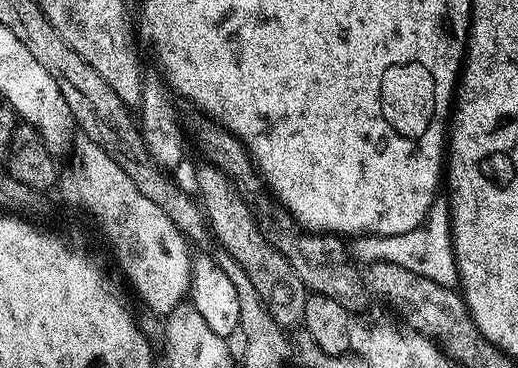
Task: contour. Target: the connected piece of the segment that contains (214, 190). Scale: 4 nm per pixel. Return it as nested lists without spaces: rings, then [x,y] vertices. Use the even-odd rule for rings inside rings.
[[[210,165],[200,166],[200,171],[195,175],[195,183],[203,194],[201,206],[205,212],[206,222],[209,224],[209,231],[219,238],[221,246],[227,250],[226,254],[245,269],[245,277],[253,281],[253,289],[262,297],[268,313],[285,329],[299,327],[305,317],[305,301],[308,297],[307,286],[297,277],[293,265],[261,237],[261,229],[255,224],[251,210],[241,201],[239,194],[233,189],[231,182],[223,173]]]

